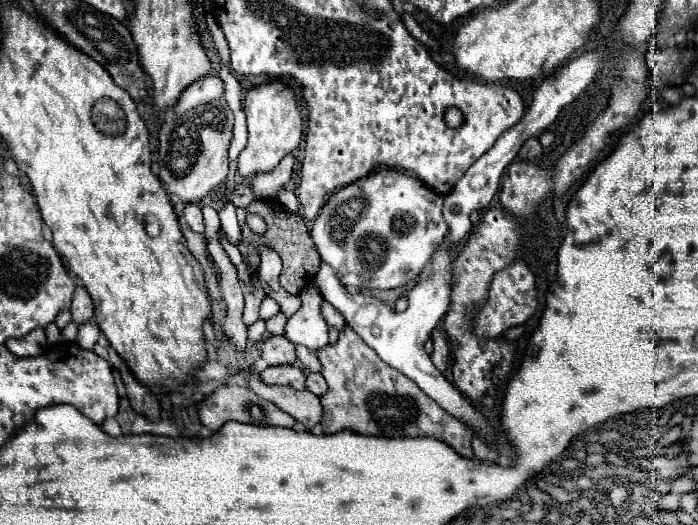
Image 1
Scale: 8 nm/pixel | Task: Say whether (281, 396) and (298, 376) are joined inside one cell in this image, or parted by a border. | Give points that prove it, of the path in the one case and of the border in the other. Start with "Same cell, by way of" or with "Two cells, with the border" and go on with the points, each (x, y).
Two cells, with the border (261, 374), (262, 382), (268, 383), (270, 386), (289, 386), (293, 389), (298, 390), (303, 390), (306, 388)

